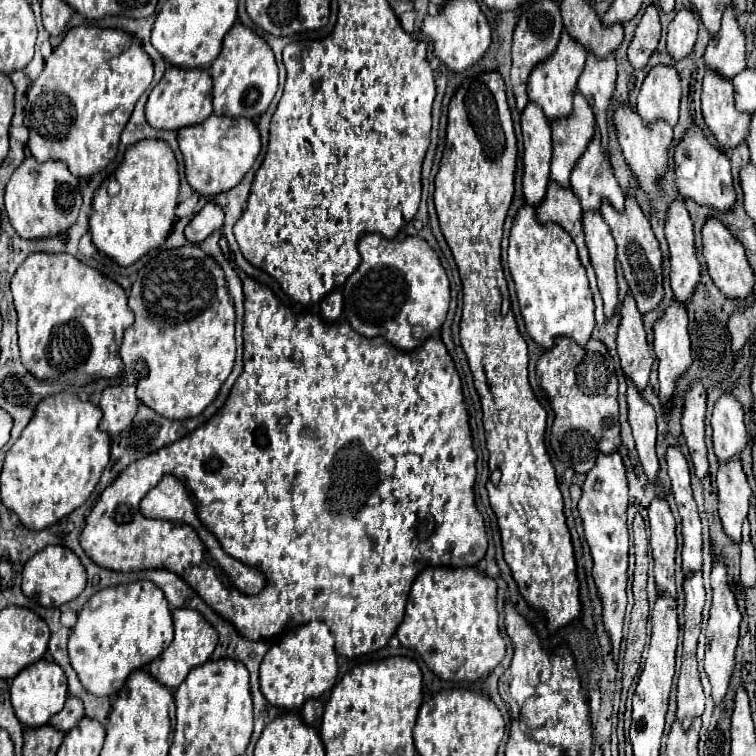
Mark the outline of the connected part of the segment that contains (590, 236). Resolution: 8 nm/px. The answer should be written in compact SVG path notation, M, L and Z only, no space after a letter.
M591 211L583 215L585 225L585 243L589 247L591 263L597 275L599 291L605 303L605 319L611 319L617 309L617 275L615 275L615 241L609 227L603 223L599 211Z

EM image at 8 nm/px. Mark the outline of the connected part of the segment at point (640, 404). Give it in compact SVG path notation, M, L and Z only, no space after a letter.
M627 381L627 383L629 383L629 389L627 389L629 425L633 429L633 439L635 439L645 475L647 475L649 483L655 483L657 473L659 473L659 459L655 453L655 437L657 437L655 411L649 403L643 401L641 393L635 391L635 385L631 381Z

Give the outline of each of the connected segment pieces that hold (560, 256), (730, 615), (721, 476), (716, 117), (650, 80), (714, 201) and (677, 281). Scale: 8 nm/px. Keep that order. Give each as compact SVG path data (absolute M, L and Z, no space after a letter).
M521 207L509 235L509 271L515 281L521 315L529 337L543 349L553 347L555 337L569 337L577 345L591 339L593 321L593 293L581 267L577 247L567 231L559 225L541 225L535 211Z
M715 561L713 563L713 571L711 571L711 589L713 589L713 603L711 603L711 615L709 615L709 627L707 627L707 649L705 649L705 671L711 683L711 697L715 701L715 705L721 705L727 689L729 689L729 681L733 675L733 667L735 667L735 649L737 649L737 641L739 641L739 623L741 623L741 613L737 609L735 603L735 595L727 585L727 571L725 565Z
M741 461L719 465L717 471L717 489L719 489L719 517L723 531L737 545L741 543L741 525L747 519L751 487L743 473Z
M707 71L703 79L701 111L707 129L721 147L739 147L747 141L751 119L735 111L731 81L715 77L713 71Z
M655 65L641 85L637 113L647 127L651 127L655 121L665 121L667 125L675 127L679 117L679 97L681 83L675 67Z
M689 127L687 133L683 135L681 143L675 149L675 173L677 173L677 185L683 197L699 203L713 207L715 211L727 213L735 209L737 193L733 187L733 177L731 177L731 167L729 159L709 145L709 141L703 137L703 131L699 127Z
M681 195L669 209L665 235L671 251L671 289L677 301L687 305L701 281L701 263L697 259L693 223Z

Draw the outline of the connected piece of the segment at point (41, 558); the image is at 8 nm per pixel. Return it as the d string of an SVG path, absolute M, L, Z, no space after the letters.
M49 545L43 551L35 553L25 563L21 587L23 587L23 593L29 599L37 601L39 605L43 605L43 607L61 607L65 603L73 601L85 589L85 583L87 583L87 573L85 573L83 563L79 563L79 557L67 547Z

